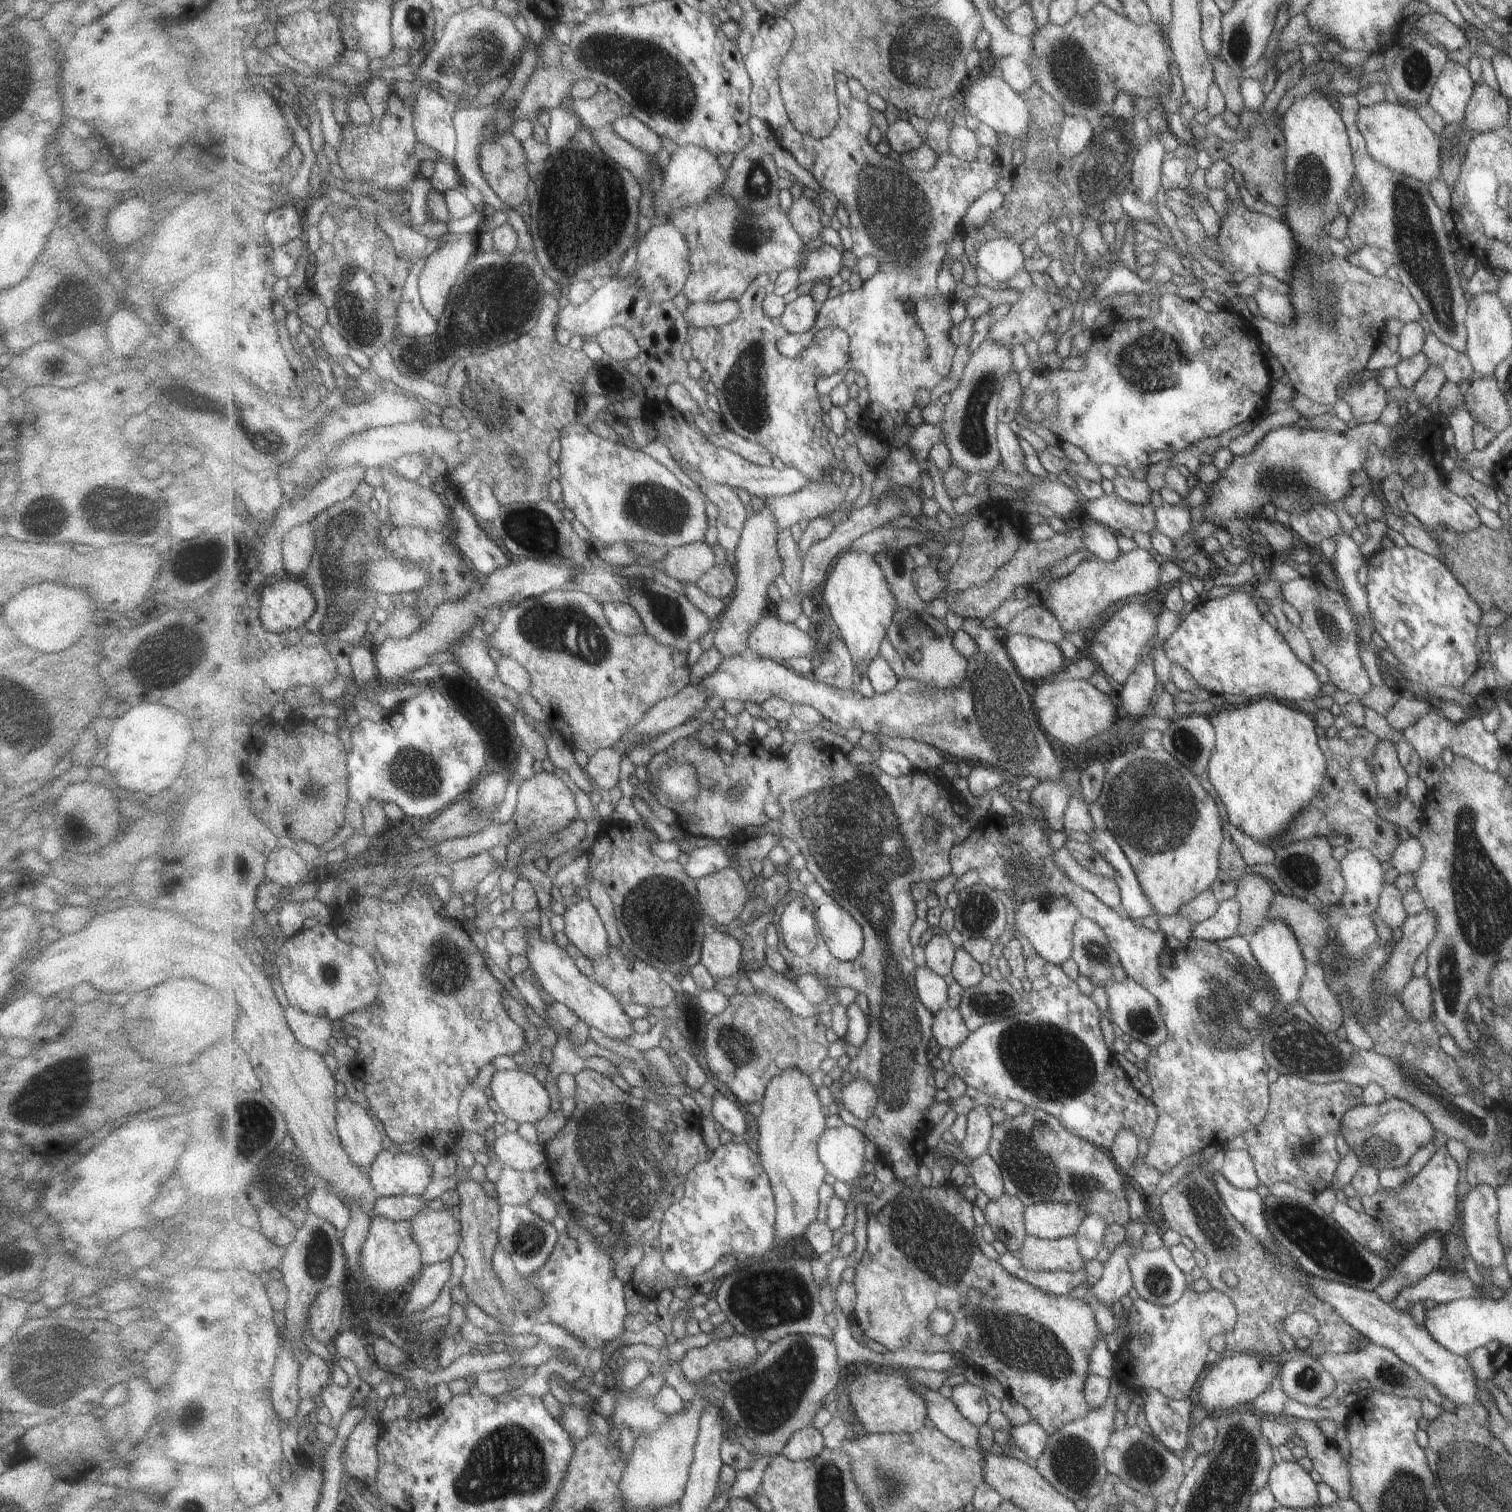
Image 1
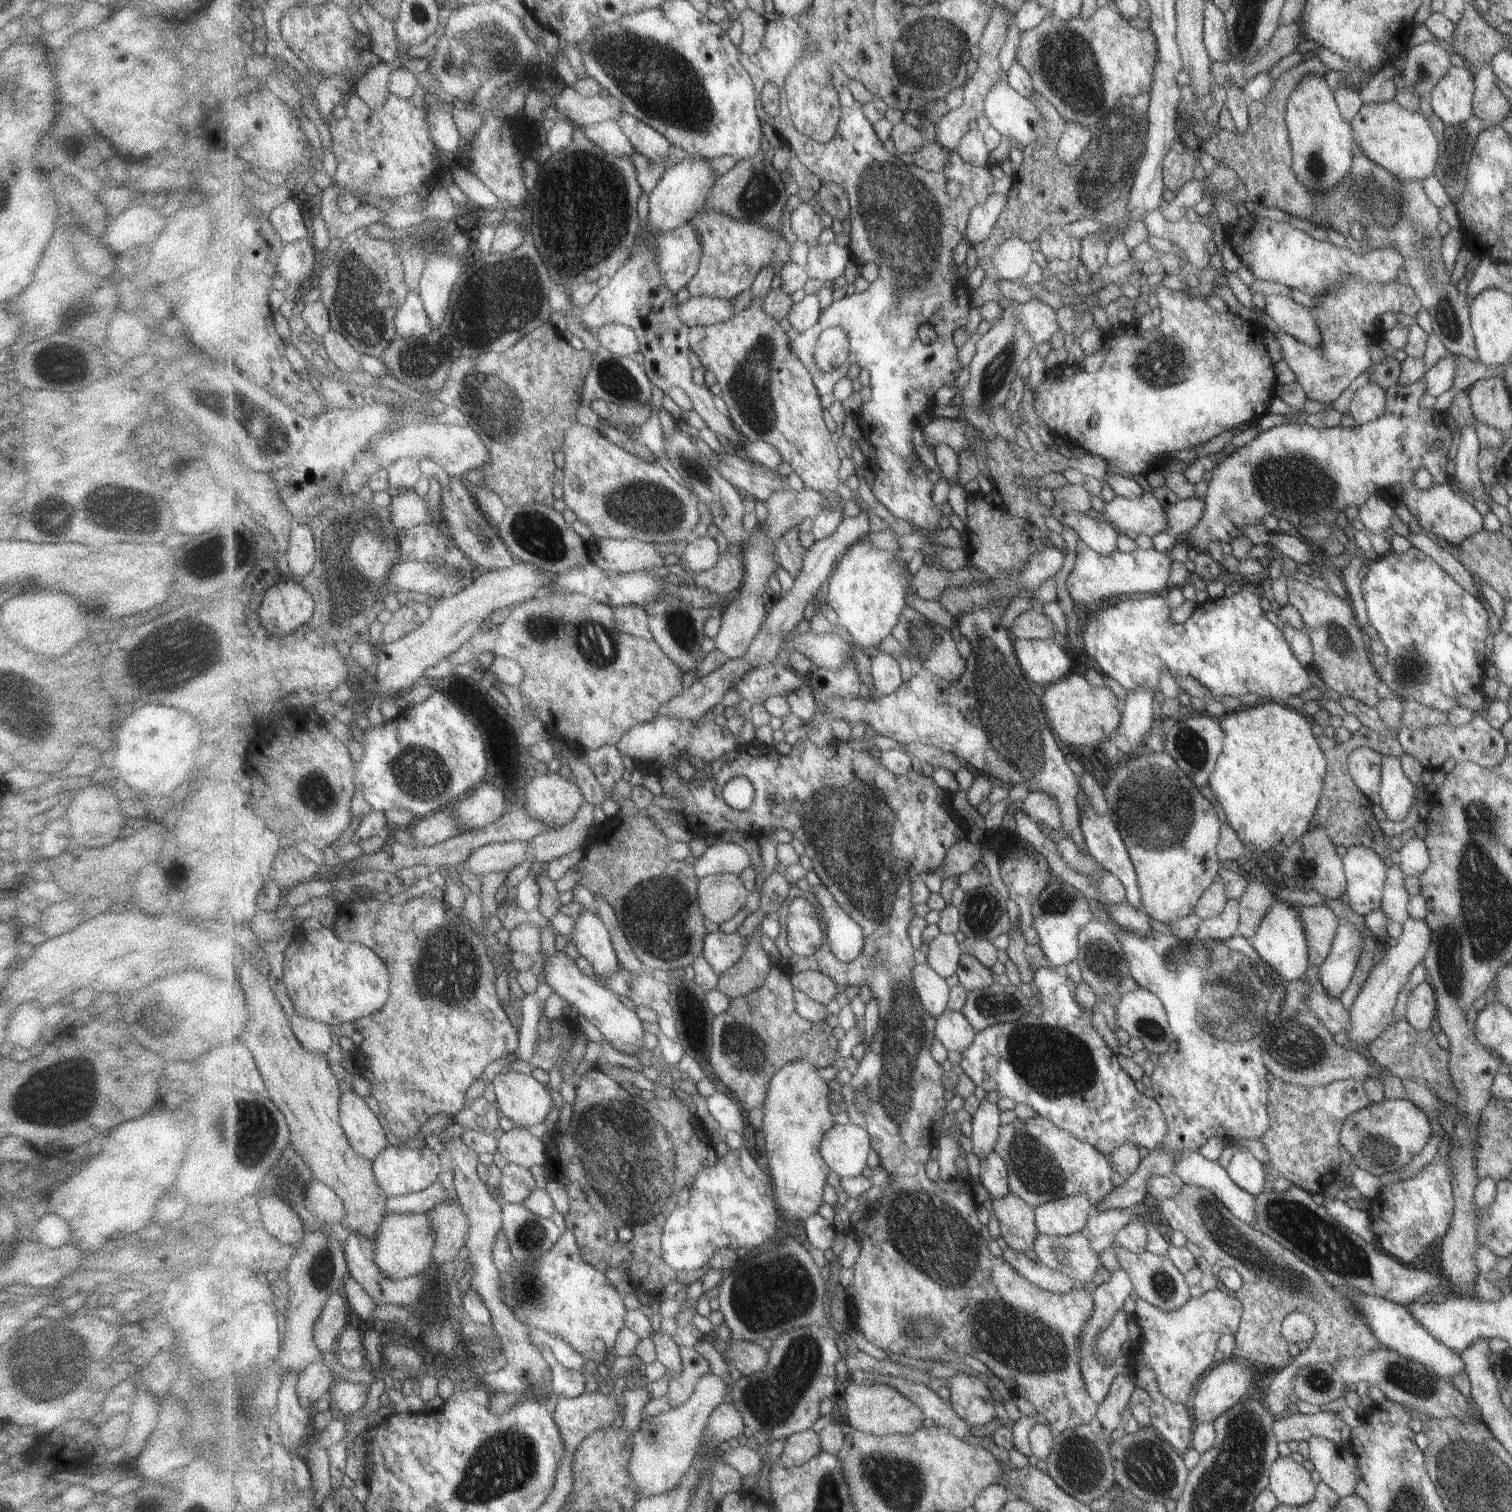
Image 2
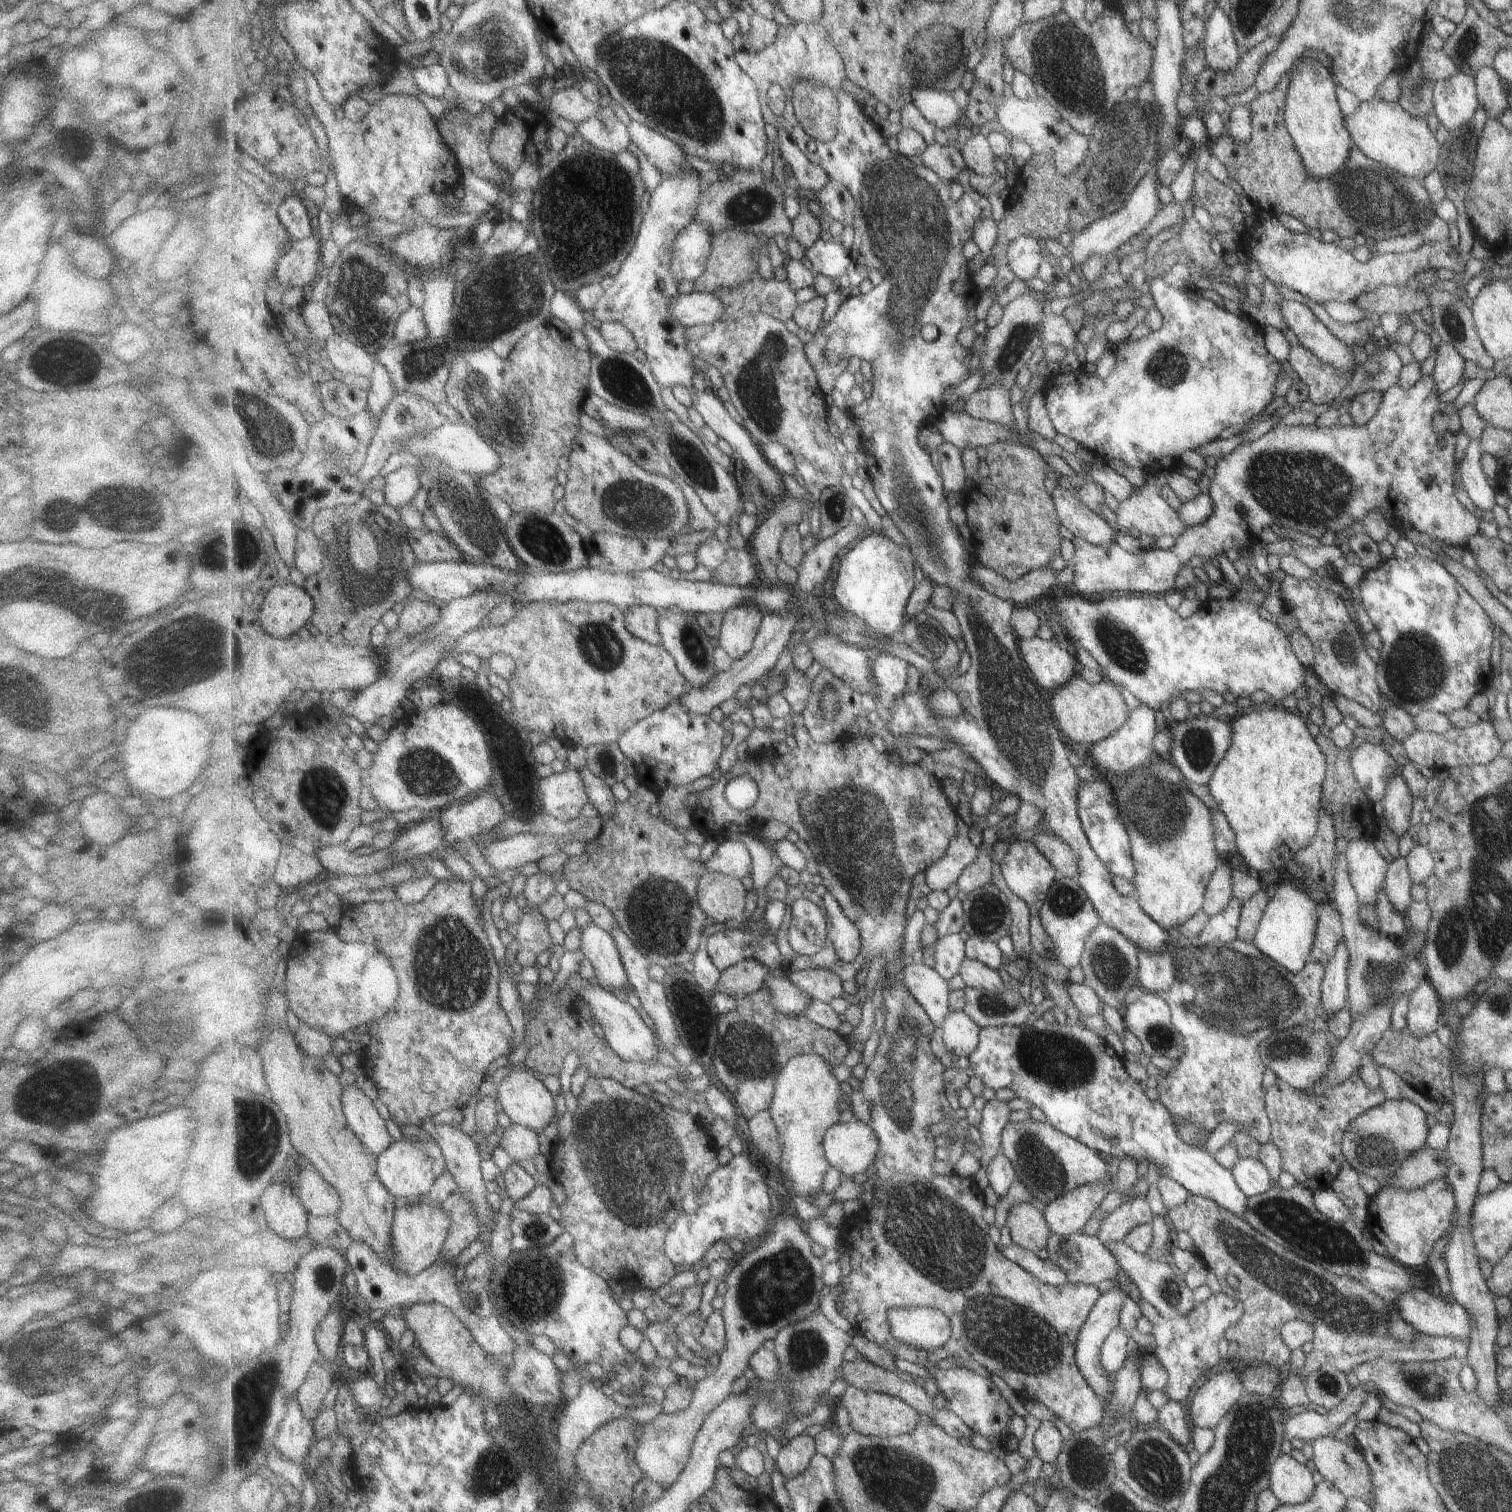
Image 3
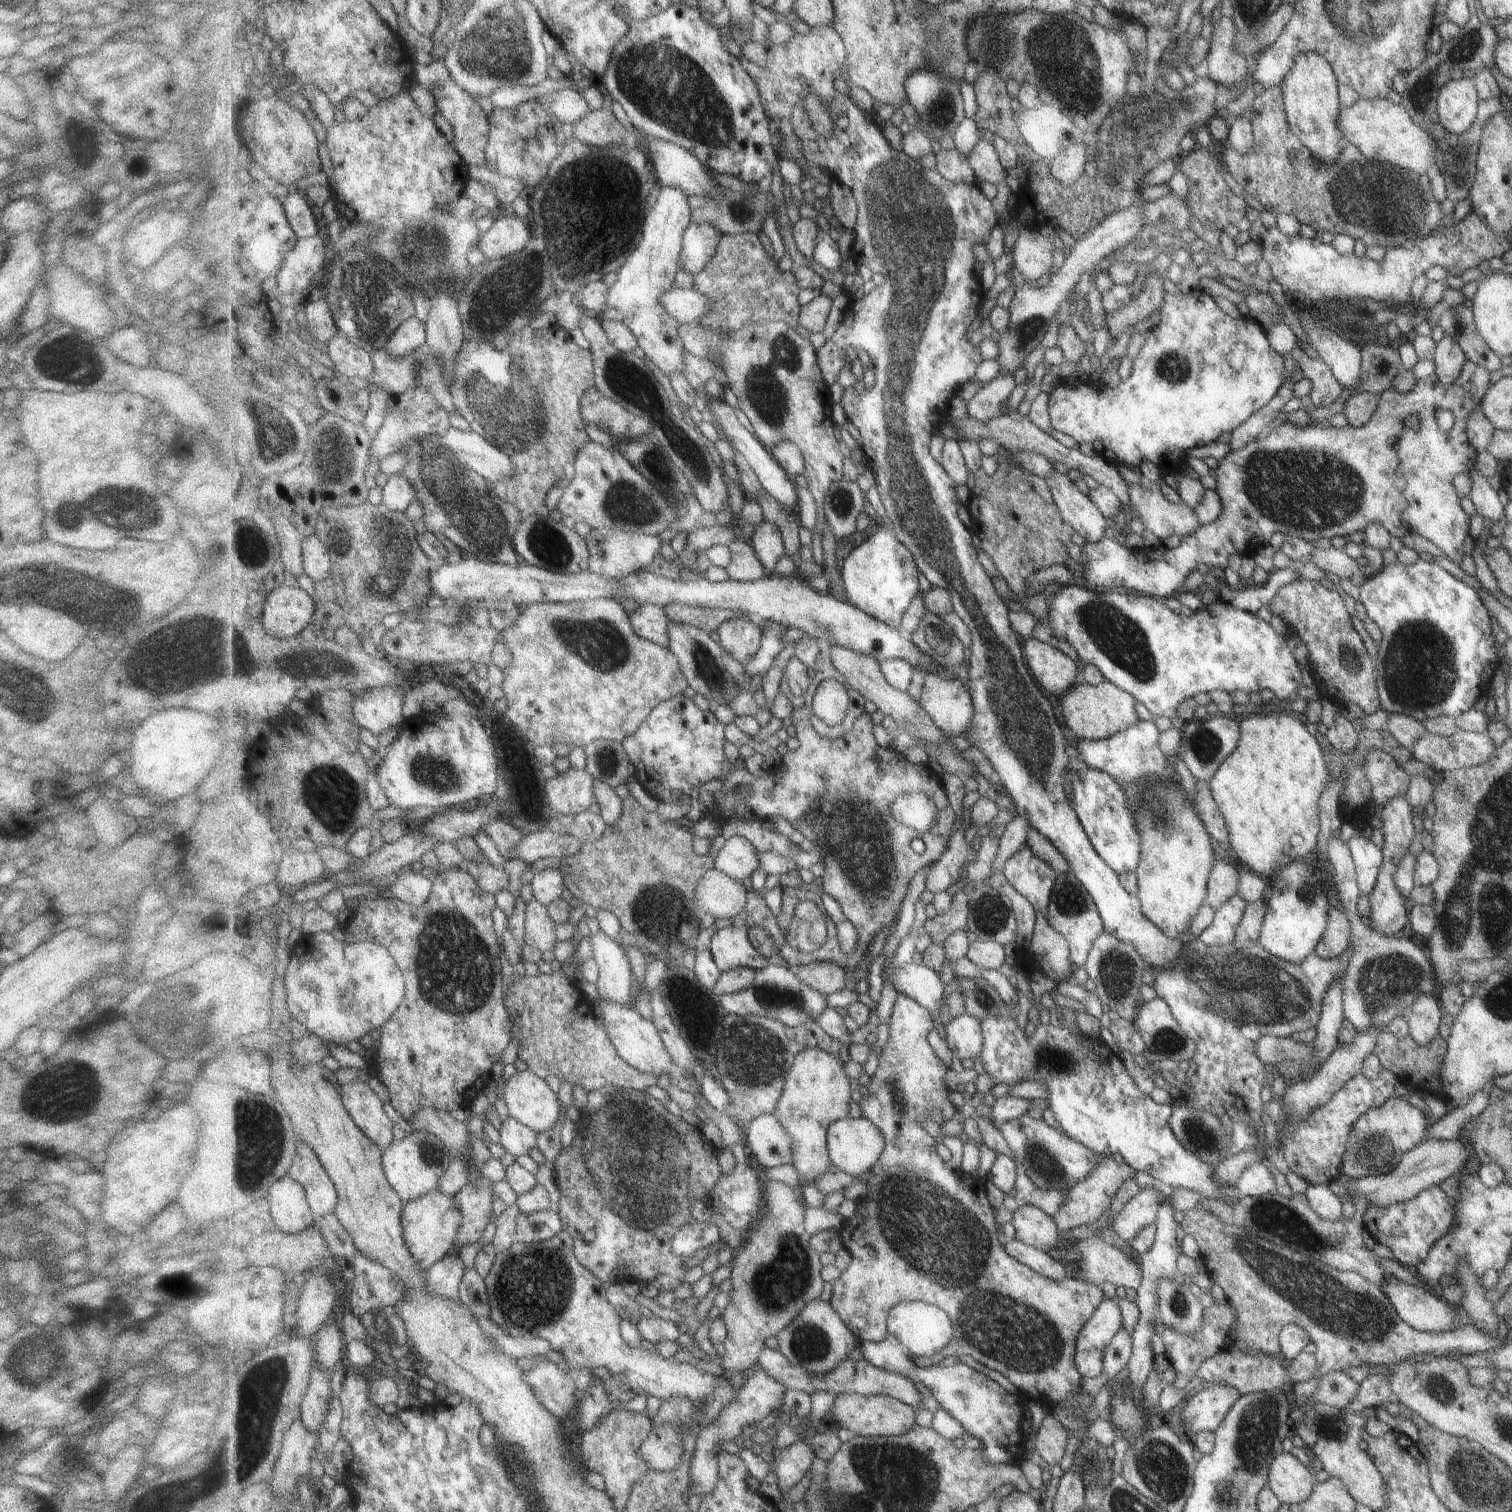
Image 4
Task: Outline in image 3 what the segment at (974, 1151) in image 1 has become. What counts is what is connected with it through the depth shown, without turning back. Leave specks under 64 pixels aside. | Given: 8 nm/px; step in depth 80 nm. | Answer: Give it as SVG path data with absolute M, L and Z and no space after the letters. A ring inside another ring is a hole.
M990 1100L982 1110L979 1128L981 1147L977 1150L983 1166L988 1166L992 1158L1002 1151L1002 1132L1009 1122L1011 1108L1007 1102Z

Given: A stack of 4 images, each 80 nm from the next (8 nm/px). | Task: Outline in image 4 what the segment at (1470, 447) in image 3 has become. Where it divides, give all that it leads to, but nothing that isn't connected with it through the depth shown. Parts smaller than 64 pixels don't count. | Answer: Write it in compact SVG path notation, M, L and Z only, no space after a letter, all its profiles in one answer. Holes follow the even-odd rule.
M1474 466L1467 472L1472 484L1468 498L1471 500L1476 514L1492 522L1502 520L1504 507L1499 503L1496 491L1491 489L1484 476L1475 471Z

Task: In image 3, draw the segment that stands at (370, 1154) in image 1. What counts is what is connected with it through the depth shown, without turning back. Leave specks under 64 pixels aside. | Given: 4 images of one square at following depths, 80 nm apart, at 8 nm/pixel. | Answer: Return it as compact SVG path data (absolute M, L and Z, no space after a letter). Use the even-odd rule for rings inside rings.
M357 1085L344 1089L342 1107L348 1126L357 1133L369 1152L379 1156L395 1141L385 1126L385 1118L375 1108L373 1099Z

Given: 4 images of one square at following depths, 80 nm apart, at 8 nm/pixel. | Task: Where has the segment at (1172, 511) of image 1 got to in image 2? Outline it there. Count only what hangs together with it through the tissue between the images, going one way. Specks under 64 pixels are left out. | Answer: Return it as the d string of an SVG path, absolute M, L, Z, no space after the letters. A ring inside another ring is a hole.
M1193 496L1188 499L1178 499L1173 506L1168 506L1164 510L1167 521L1165 531L1174 537L1190 531L1199 522L1204 508L1202 498Z

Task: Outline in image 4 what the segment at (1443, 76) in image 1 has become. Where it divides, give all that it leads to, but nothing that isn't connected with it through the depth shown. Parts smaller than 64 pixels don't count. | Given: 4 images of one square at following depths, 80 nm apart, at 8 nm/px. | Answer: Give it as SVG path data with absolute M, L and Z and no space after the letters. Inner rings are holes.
M1470 74L1460 79L1449 79L1437 91L1436 113L1445 133L1461 134L1474 121L1478 96Z

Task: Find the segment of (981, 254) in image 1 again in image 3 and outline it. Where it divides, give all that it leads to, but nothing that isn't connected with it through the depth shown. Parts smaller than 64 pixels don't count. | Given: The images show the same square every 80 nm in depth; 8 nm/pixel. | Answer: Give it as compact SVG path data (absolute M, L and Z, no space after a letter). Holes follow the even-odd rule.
M1021 235L1010 242L1008 265L1017 279L1029 280L1037 277L1045 254L1045 244L1042 240L1031 235Z

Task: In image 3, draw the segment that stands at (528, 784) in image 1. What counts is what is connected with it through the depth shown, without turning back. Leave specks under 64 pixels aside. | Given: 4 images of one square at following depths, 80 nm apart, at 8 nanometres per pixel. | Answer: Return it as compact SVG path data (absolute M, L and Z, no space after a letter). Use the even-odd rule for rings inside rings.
M574 768L539 779L539 792L541 808L561 820L577 818L590 802L586 782L581 772Z

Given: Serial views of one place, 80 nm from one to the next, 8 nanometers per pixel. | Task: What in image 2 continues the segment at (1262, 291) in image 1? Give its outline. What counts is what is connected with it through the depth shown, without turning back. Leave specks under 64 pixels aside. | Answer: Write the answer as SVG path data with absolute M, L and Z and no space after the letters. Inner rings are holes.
M1265 295L1264 297L1265 304L1262 312L1267 314L1281 331L1303 344L1320 346L1322 336L1309 308L1283 295Z

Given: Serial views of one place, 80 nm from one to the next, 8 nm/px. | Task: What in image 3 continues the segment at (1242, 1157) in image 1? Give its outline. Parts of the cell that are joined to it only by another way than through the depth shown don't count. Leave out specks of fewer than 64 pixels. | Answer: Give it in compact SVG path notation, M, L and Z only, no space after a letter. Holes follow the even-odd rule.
M1237 1157L1229 1170L1237 1188L1246 1197L1264 1193L1271 1187L1267 1170L1259 1159Z

